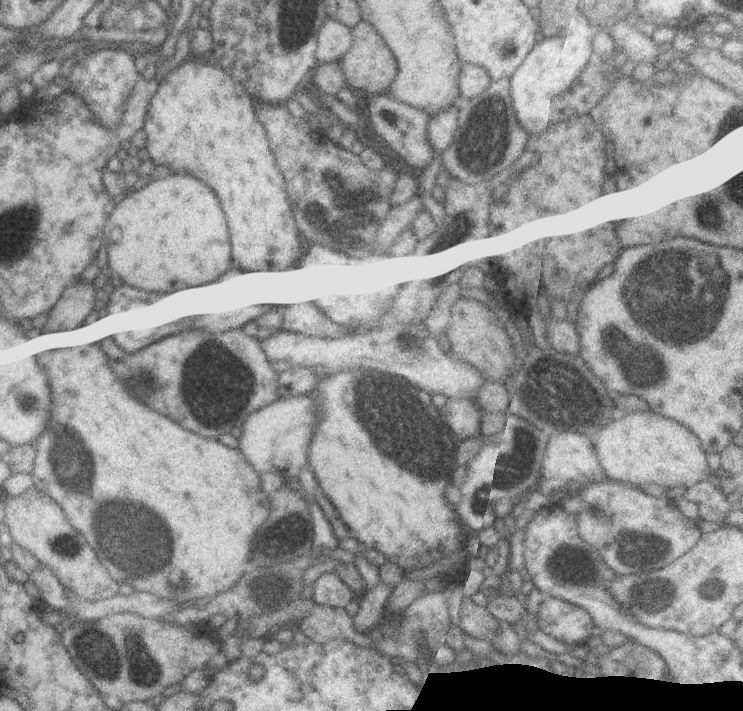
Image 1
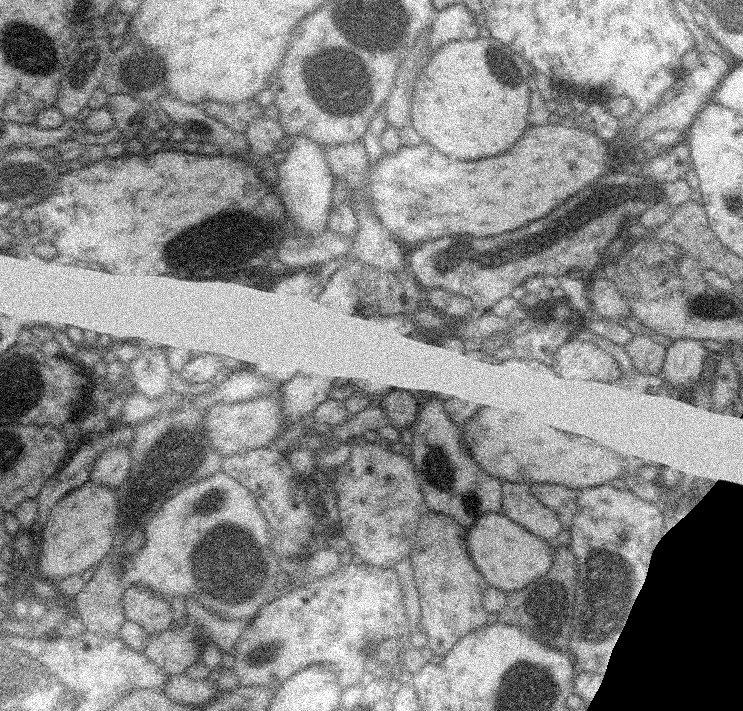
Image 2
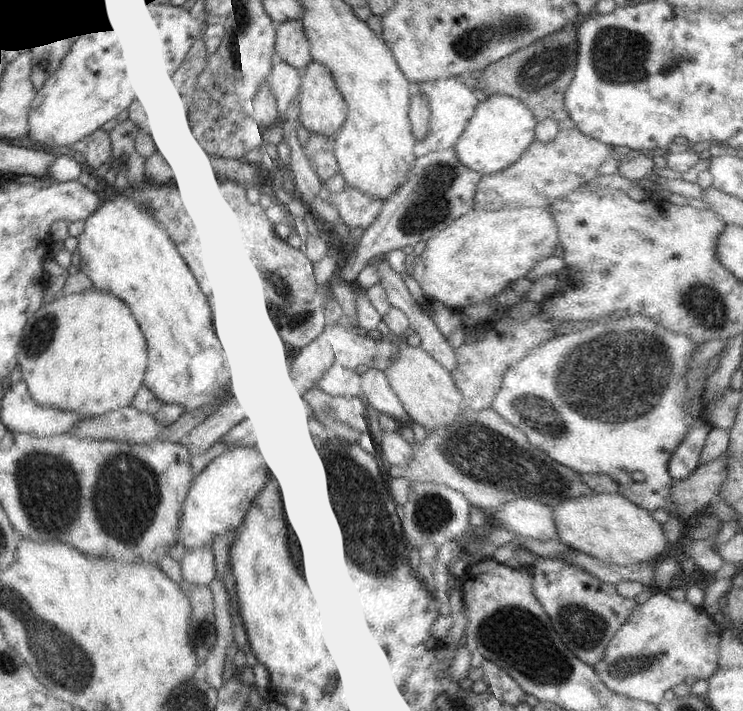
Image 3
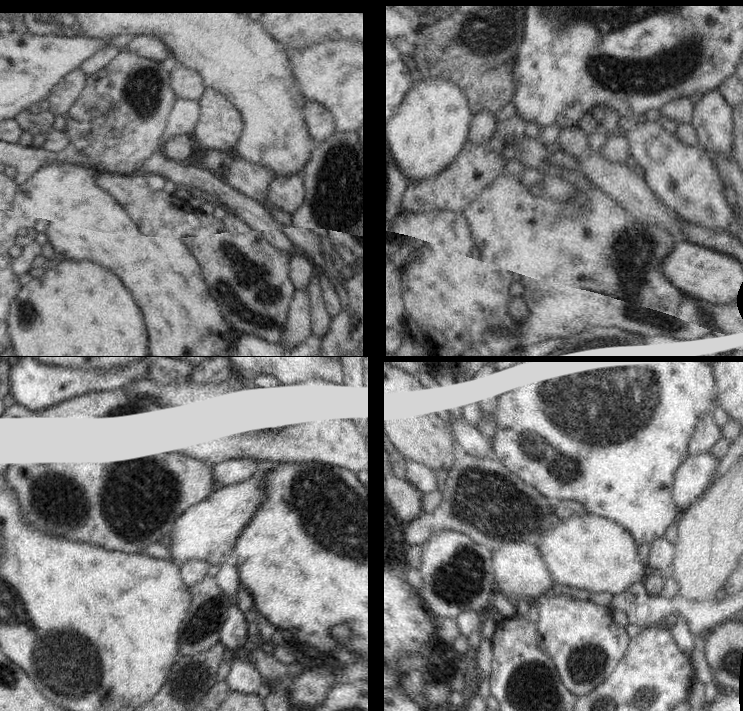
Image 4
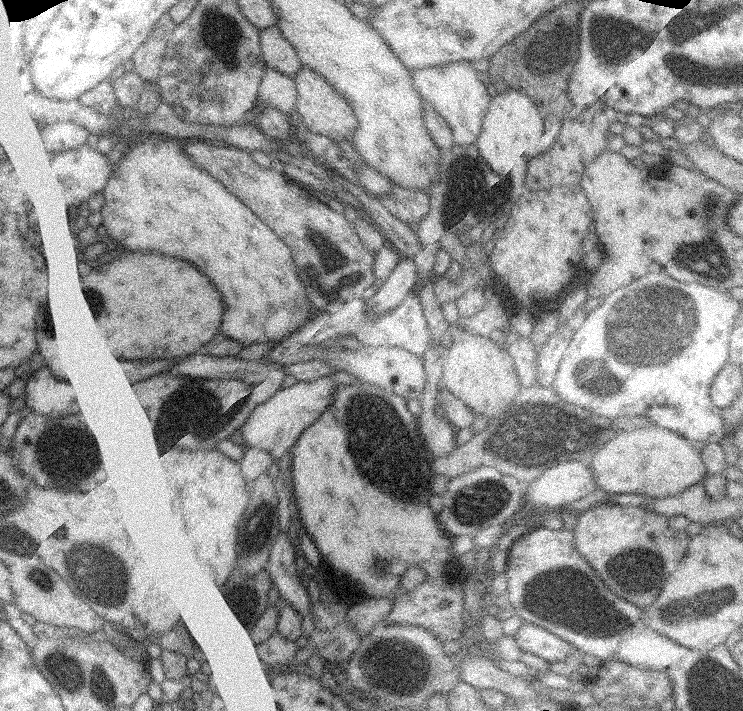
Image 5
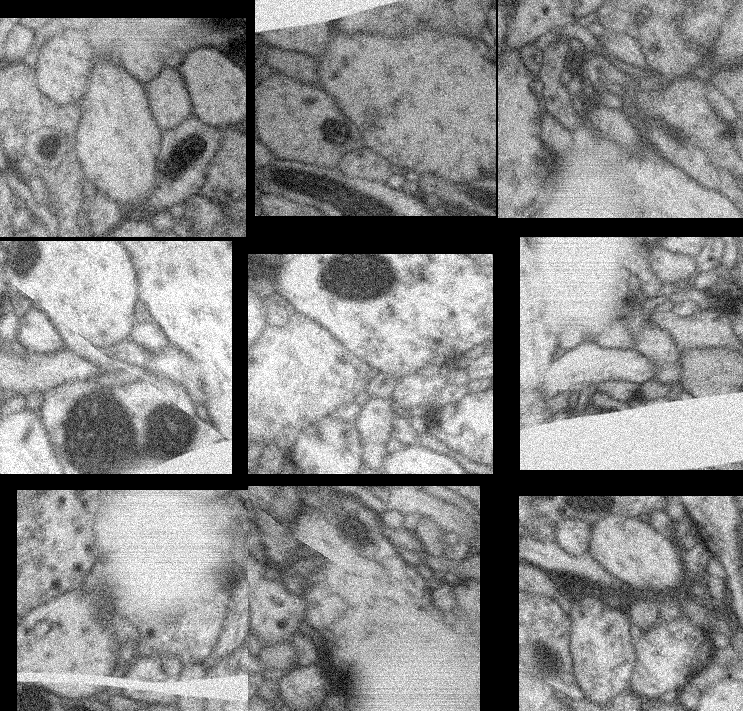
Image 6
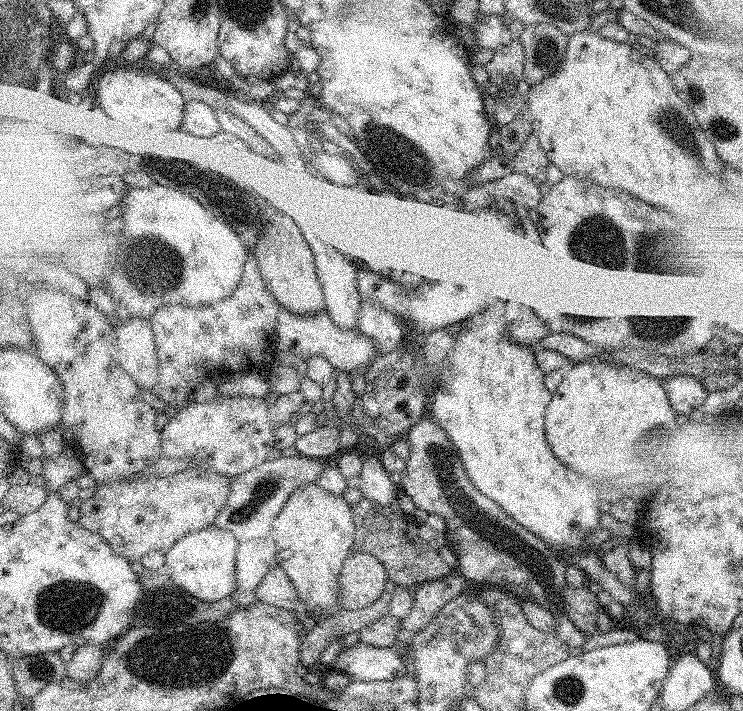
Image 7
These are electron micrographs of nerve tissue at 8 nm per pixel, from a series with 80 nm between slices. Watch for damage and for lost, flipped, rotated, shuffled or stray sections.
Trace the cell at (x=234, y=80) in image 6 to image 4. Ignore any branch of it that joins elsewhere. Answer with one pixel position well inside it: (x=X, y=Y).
(x=432, y=124)

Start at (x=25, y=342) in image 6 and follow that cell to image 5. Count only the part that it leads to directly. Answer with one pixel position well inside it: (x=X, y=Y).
(x=44, y=396)

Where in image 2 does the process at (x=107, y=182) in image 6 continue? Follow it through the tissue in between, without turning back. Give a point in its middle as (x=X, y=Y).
(x=508, y=435)

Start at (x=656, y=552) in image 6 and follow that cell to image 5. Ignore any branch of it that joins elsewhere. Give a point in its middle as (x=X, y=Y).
(x=648, y=460)

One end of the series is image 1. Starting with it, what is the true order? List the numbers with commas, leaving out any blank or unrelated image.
1, 4, 5, 3, 2, 7, 6

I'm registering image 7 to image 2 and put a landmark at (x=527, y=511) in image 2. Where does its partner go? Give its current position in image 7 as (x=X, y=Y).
(x=250, y=563)

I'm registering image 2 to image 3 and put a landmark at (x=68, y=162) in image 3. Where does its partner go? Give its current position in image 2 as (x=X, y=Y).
(x=671, y=137)

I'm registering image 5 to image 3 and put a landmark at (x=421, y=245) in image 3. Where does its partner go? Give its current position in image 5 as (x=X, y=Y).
(x=493, y=226)

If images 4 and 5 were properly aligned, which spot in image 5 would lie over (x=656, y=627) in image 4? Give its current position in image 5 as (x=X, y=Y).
(x=722, y=528)

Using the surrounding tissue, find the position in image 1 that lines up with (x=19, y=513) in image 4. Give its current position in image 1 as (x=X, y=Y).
(x=99, y=390)

